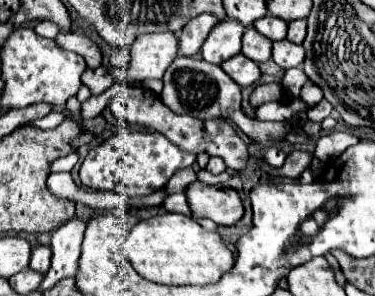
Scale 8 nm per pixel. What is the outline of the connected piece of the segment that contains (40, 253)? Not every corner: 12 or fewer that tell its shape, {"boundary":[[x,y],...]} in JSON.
{"boundary":[[36,245],[32,249],[30,267],[46,273],[50,269],[50,247]]}

